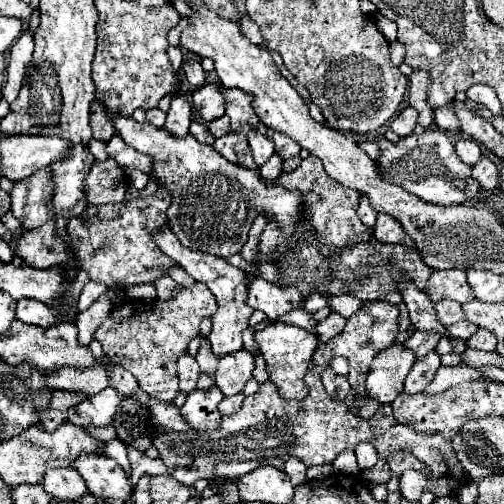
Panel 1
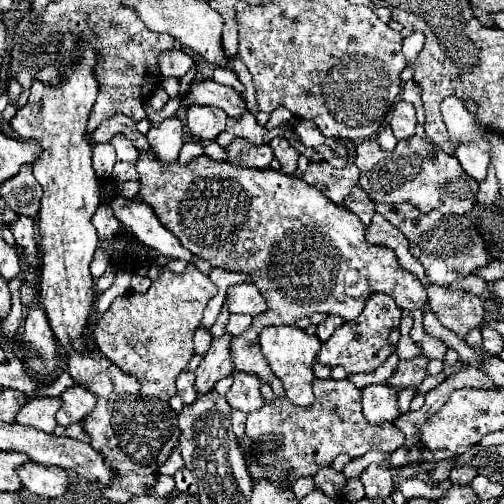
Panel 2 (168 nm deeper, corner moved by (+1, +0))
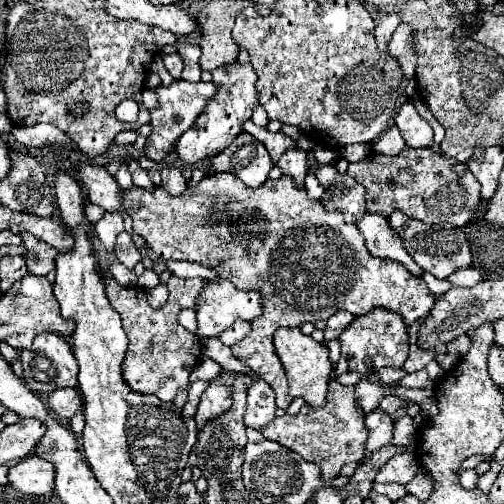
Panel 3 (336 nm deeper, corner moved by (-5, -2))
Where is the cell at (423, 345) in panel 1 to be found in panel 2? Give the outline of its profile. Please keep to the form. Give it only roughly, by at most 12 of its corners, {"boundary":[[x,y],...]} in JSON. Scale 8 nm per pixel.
{"boundary":[[423,355],[399,361],[387,383],[397,391],[411,389],[425,379]]}

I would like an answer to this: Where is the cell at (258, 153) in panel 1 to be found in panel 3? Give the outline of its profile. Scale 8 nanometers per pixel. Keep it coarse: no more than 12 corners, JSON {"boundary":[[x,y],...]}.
{"boundary":[[239,133],[211,159],[251,189],[263,185],[273,161],[263,143]]}

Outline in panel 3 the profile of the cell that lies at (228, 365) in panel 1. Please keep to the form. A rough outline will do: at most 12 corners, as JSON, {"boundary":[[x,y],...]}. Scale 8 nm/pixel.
{"boundary":[[253,377],[245,425],[261,429],[275,419],[275,393]]}

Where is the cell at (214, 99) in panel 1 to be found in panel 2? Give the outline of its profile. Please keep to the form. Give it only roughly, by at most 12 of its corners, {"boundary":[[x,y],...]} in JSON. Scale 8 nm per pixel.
{"boundary":[[191,105],[185,125],[191,139],[215,141],[227,113]]}

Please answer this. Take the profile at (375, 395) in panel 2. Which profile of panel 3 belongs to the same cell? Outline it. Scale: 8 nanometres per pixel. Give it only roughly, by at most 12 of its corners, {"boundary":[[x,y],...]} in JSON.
{"boundary":[[385,411],[365,415],[369,427],[367,457],[391,443],[395,427]]}

